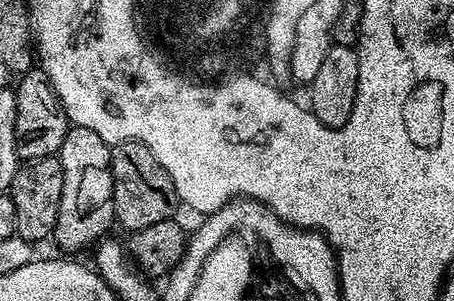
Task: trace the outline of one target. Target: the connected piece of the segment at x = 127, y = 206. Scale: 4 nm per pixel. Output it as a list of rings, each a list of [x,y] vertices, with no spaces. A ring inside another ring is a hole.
[[[127,140],[112,148],[112,177],[114,178],[114,210],[116,211],[115,223],[124,228],[128,228],[129,233],[138,232],[146,226],[151,226],[156,222],[173,219],[175,208],[178,208],[174,182],[170,182],[170,174],[162,170],[158,158],[142,146],[142,142]]]

